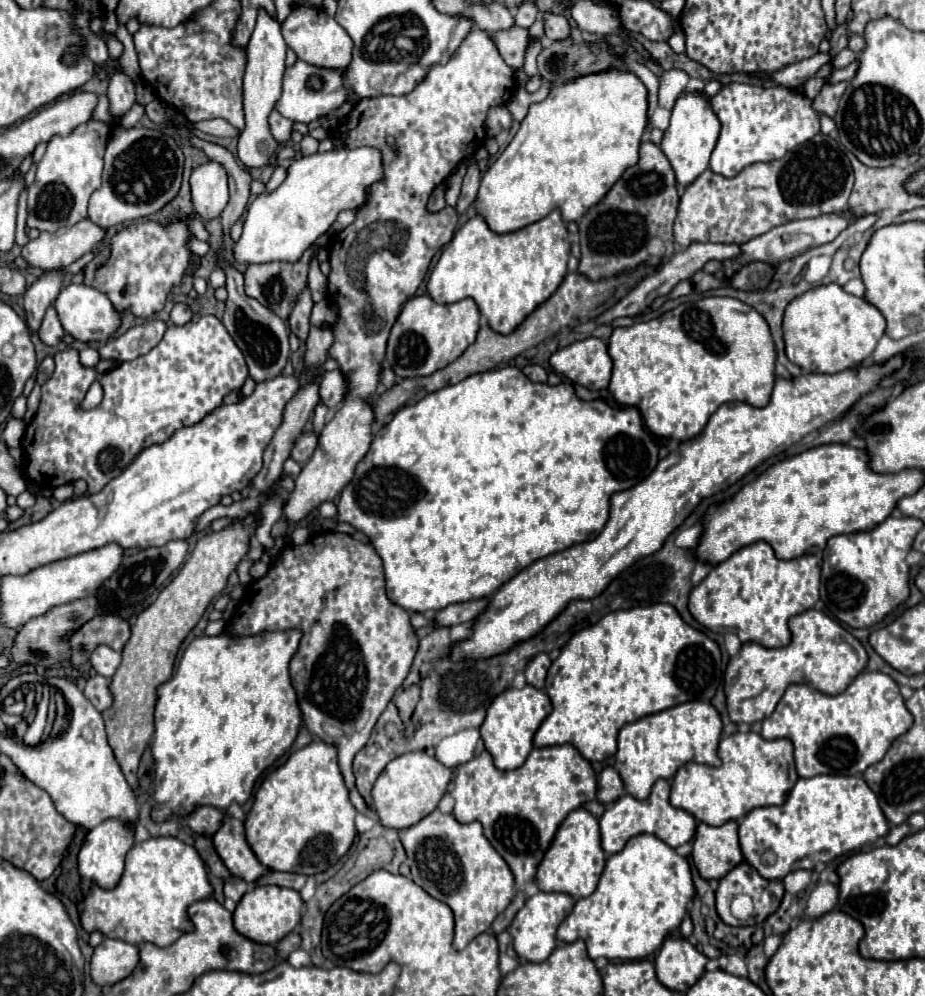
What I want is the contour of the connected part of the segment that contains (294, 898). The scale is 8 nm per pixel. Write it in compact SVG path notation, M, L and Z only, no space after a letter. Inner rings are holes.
M257 886L251 888L239 902L233 912L233 926L245 938L257 944L277 944L283 936L295 930L301 920L301 896L297 890L279 888L279 886Z

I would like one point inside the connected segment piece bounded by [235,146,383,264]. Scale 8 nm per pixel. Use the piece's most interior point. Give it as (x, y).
(281, 226)

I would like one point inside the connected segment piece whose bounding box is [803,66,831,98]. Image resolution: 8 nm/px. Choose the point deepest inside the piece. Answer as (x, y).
(813, 85)

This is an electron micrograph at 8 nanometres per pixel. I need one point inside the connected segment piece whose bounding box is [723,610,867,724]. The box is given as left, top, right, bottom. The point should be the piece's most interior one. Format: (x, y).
(822, 654)

